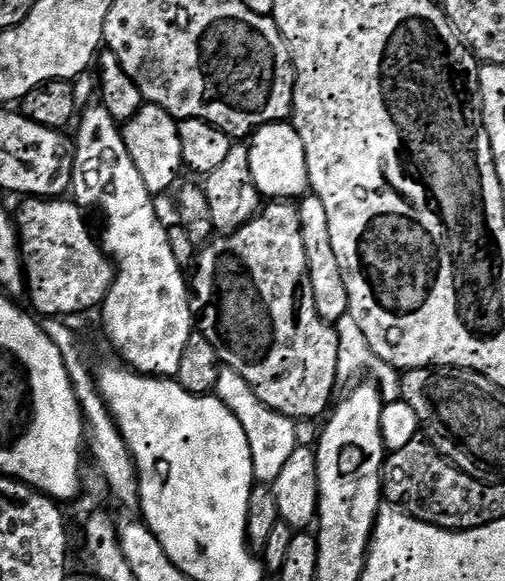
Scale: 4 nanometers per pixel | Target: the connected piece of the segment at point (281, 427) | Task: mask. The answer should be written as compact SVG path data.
M227 367L221 368L214 396L230 410L234 419L238 419L238 423L242 423L242 431L246 431L256 481L261 485L271 486L272 482L285 469L285 464L289 462L290 455L293 455L297 447L295 441L296 421L266 407L266 403L262 403L262 399L258 399L256 390L250 387L250 383L246 383L246 379L242 379L242 375L238 375L238 371Z

